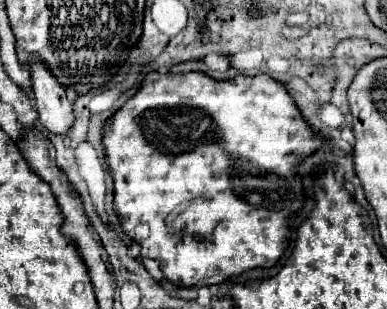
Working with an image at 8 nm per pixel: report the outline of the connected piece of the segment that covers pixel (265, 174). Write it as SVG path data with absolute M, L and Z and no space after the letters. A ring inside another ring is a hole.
M188 72L188 74L162 74L156 80L144 82L140 90L118 110L114 116L110 116L104 126L102 126L102 144L106 152L106 162L112 172L114 180L114 210L118 212L120 226L124 232L132 232L136 224L146 222L150 226L150 236L140 242L140 256L142 258L154 258L160 262L160 268L166 276L176 286L184 288L202 288L202 286L212 286L220 284L228 278L240 276L242 272L250 268L272 268L278 258L284 252L284 244L288 238L288 216L294 214L294 210L300 208L302 202L302 184L294 180L296 176L296 166L298 162L318 150L322 146L322 140L314 136L310 126L304 122L300 116L300 110L296 108L294 100L286 92L286 88L276 82L274 78L266 74L258 76L236 76L232 80L214 80L202 72ZM174 212L174 232L166 226L168 216Z

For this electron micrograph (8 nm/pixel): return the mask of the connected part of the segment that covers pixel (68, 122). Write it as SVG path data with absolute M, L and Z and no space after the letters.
M40 60L30 62L30 82L42 126L54 134L64 134L74 122L72 102L66 96L66 88L62 88L58 78L54 78Z

